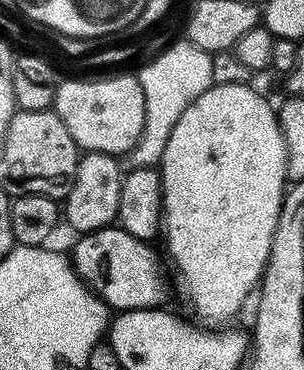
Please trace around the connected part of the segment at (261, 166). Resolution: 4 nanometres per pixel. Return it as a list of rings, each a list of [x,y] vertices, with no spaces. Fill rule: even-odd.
[[[217,82],[217,83],[214,83],[214,84],[213,84],[213,86],[212,86],[212,87],[209,87],[209,89],[208,89],[208,90],[206,90],[206,92],[205,92],[205,93],[203,93],[203,94],[200,94],[200,95],[199,95],[199,97],[197,97],[197,98],[195,98],[195,100],[194,100],[194,101],[193,101],[193,102],[191,102],[191,103],[190,103],[190,105],[189,105],[189,106],[187,106],[187,110],[185,110],[185,111],[183,111],[183,116],[182,116],[182,117],[181,117],[181,118],[179,118],[179,122],[176,122],[176,123],[175,123],[175,126],[174,126],[174,129],[173,129],[173,130],[171,130],[171,134],[170,134],[170,138],[168,138],[168,139],[167,139],[167,144],[166,144],[166,149],[165,149],[165,150],[163,150],[163,154],[162,154],[162,155],[161,155],[161,162],[160,162],[160,165],[159,165],[159,179],[160,179],[160,181],[161,181],[161,210],[162,210],[162,213],[163,213],[163,240],[164,240],[164,236],[165,236],[165,248],[166,248],[166,249],[165,249],[165,248],[164,248],[164,251],[165,251],[165,252],[166,252],[166,253],[167,253],[167,256],[168,256],[168,252],[167,252],[167,251],[169,251],[169,256],[170,256],[170,258],[171,258],[171,259],[173,259],[173,264],[174,264],[174,266],[175,266],[175,267],[177,267],[177,272],[178,272],[178,274],[179,274],[179,275],[180,275],[180,276],[181,276],[181,284],[182,284],[182,286],[183,286],[183,287],[184,287],[184,289],[183,289],[183,290],[182,290],[182,292],[181,292],[181,296],[182,296],[182,298],[183,298],[183,299],[185,299],[185,300],[186,300],[186,302],[187,302],[187,303],[189,303],[189,308],[190,308],[190,310],[191,310],[191,311],[193,311],[193,312],[194,312],[194,314],[195,314],[195,315],[197,315],[197,316],[198,316],[198,318],[197,318],[197,317],[196,317],[196,319],[197,319],[197,320],[198,320],[198,321],[201,321],[201,322],[204,322],[204,323],[205,323],[205,324],[206,324],[206,325],[209,325],[209,326],[225,326],[225,325],[228,325],[228,324],[225,324],[225,323],[227,323],[227,322],[228,322],[228,320],[229,320],[229,319],[231,319],[231,318],[232,318],[232,316],[233,316],[233,315],[235,315],[235,314],[236,314],[236,312],[237,312],[237,311],[239,311],[239,310],[240,310],[240,308],[241,308],[241,307],[243,307],[243,306],[244,306],[244,304],[245,304],[245,299],[247,299],[247,298],[248,298],[248,296],[249,296],[249,295],[251,295],[251,294],[252,294],[252,292],[253,292],[253,295],[254,295],[254,292],[255,292],[255,289],[256,289],[256,288],[257,288],[257,287],[258,287],[258,285],[260,285],[260,282],[261,282],[261,278],[262,278],[262,276],[264,276],[264,275],[265,275],[265,265],[266,265],[266,264],[268,264],[268,262],[269,262],[269,251],[270,251],[270,250],[271,250],[271,242],[272,242],[272,241],[273,241],[273,235],[274,235],[274,234],[275,234],[275,230],[276,230],[276,229],[277,229],[277,223],[278,223],[278,222],[279,222],[279,214],[280,214],[280,213],[281,213],[281,203],[283,203],[283,201],[285,201],[285,193],[286,193],[286,191],[287,191],[287,150],[286,150],[286,149],[285,149],[285,143],[284,143],[284,142],[283,142],[283,134],[282,134],[282,133],[281,133],[281,127],[280,127],[280,126],[279,126],[279,122],[278,122],[278,121],[277,121],[277,114],[276,114],[276,111],[275,111],[275,108],[274,108],[274,105],[272,105],[272,106],[271,106],[271,105],[269,105],[269,104],[268,104],[268,102],[267,102],[267,101],[265,101],[265,100],[264,100],[264,98],[263,98],[263,97],[261,97],[261,96],[260,96],[260,94],[259,94],[259,93],[257,93],[257,92],[256,92],[256,90],[255,90],[255,89],[253,89],[253,88],[248,88],[248,86],[247,86],[247,85],[245,85],[245,84],[220,84],[220,82]]]

